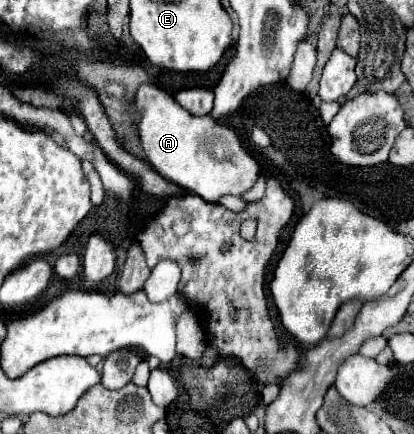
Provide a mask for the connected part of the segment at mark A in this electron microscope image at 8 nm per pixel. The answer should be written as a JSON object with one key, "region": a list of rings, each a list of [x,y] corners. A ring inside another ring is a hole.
{"region":[[[142,85],[134,97],[142,119],[136,125],[138,139],[152,167],[182,189],[200,195],[208,203],[218,203],[224,195],[244,195],[260,177],[260,165],[242,147],[234,129],[220,125],[210,115],[198,117],[178,105],[172,95],[154,87]]]}

